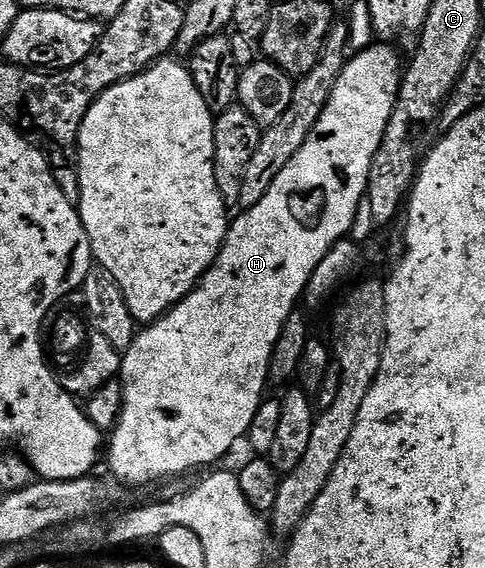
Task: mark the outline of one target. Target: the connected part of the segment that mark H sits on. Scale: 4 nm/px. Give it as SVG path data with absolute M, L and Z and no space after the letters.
M377 45L381 46L369 46L366 50L359 51L354 58L352 55L346 61L343 72L337 77L335 88L327 100L327 108L323 108L323 116L319 116L311 136L307 136L303 148L299 148L299 152L295 152L295 156L291 156L287 168L283 168L283 172L279 172L279 176L275 176L275 184L271 184L271 188L267 188L263 200L259 200L259 204L248 207L241 212L245 214L239 215L238 218L236 215L230 221L229 231L225 233L225 245L222 246L219 256L213 261L211 269L198 282L197 287L179 305L171 307L157 321L148 323L138 333L131 348L124 351L119 371L119 381L123 388L121 419L118 420L116 428L111 431L110 438L113 439L110 442L108 439L107 442L109 466L113 469L114 476L112 475L112 477L118 483L121 481L126 482L129 486L149 486L152 482L159 481L160 478L173 478L176 474L185 474L188 470L199 469L200 466L210 465L209 467L212 467L217 464L212 464L212 462L219 461L240 438L242 441L248 435L251 420L255 420L255 412L267 394L265 386L267 387L269 382L271 352L275 348L275 340L279 340L279 332L283 332L283 324L287 320L287 316L291 316L295 312L296 306L293 305L308 291L311 276L315 272L315 268L319 268L323 256L327 256L327 252L331 252L334 244L342 241L348 235L345 233L352 228L353 221L357 218L357 209L360 206L362 209L363 203L366 201L365 189L371 176L373 157L375 152L379 152L379 144L383 140L383 132L391 120L391 112L397 103L397 93L403 77L403 58L401 62L400 56L389 47L392 45Z

